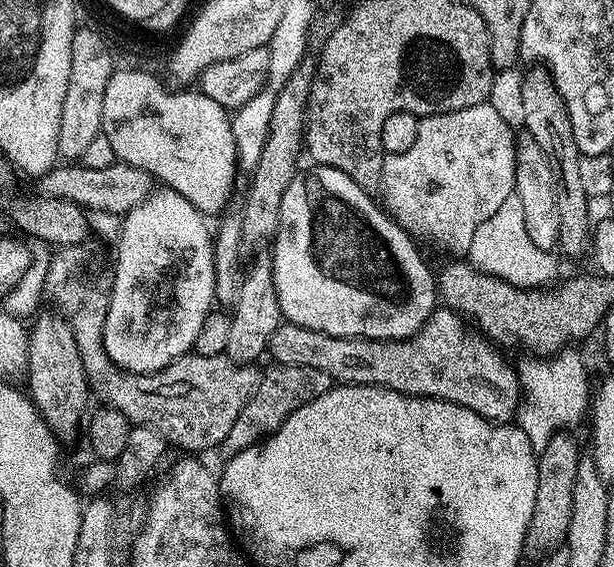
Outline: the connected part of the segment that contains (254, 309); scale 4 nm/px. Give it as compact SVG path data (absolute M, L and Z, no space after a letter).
M269 252L260 254L251 263L250 270L241 274L237 300L232 306L229 319L225 356L241 365L261 362L261 357L270 348L272 331L276 331L276 327L284 321L274 286L274 262Z

